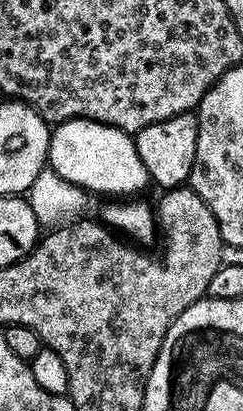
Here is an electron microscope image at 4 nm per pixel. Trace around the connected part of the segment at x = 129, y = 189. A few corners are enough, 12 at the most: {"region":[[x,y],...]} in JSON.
{"region":[[92,119],[51,132],[50,170],[107,197],[149,187],[134,138]]}

